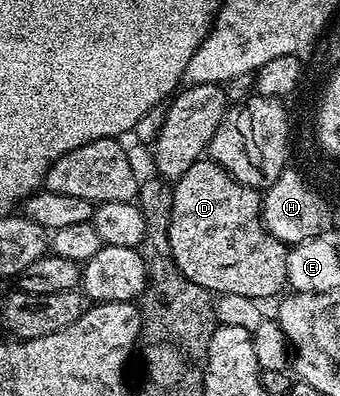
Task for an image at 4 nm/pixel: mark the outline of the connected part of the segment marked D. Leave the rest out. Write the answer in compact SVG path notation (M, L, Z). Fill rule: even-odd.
M203 158L188 166L180 179L173 181L170 194L170 221L168 242L170 256L184 278L196 282L218 296L243 295L244 298L262 302L287 287L286 253L287 245L272 238L262 225L262 196L259 189L249 188L232 178L212 159Z

